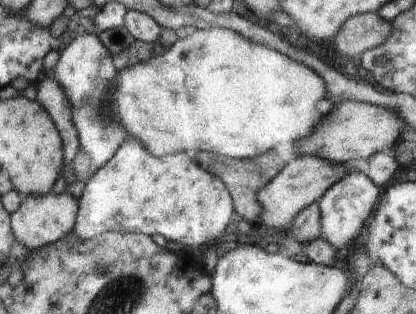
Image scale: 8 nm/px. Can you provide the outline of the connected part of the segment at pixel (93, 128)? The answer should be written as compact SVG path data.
M80 31L61 52L52 68L54 77L64 88L73 107L72 121L78 132L80 148L92 160L92 174L101 169L120 148L127 130L110 114L110 96L118 86L119 70L102 39L95 33Z

